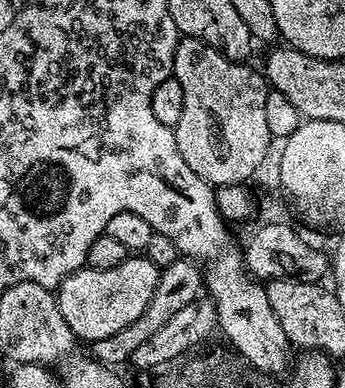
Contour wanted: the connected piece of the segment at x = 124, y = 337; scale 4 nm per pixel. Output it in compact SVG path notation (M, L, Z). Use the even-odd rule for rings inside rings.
M179 257L172 265L166 265L160 272L154 297L150 297L150 305L146 305L142 317L138 317L138 321L130 321L126 329L120 329L118 333L110 333L110 337L95 340L91 344L91 357L113 369L119 368L119 363L127 364L131 360L134 349L138 349L138 345L150 341L150 337L154 337L154 333L158 333L158 329L162 329L162 325L166 325L166 321L174 317L174 313L179 313L185 305L190 305L190 301L201 298L204 286L201 268L193 260Z

